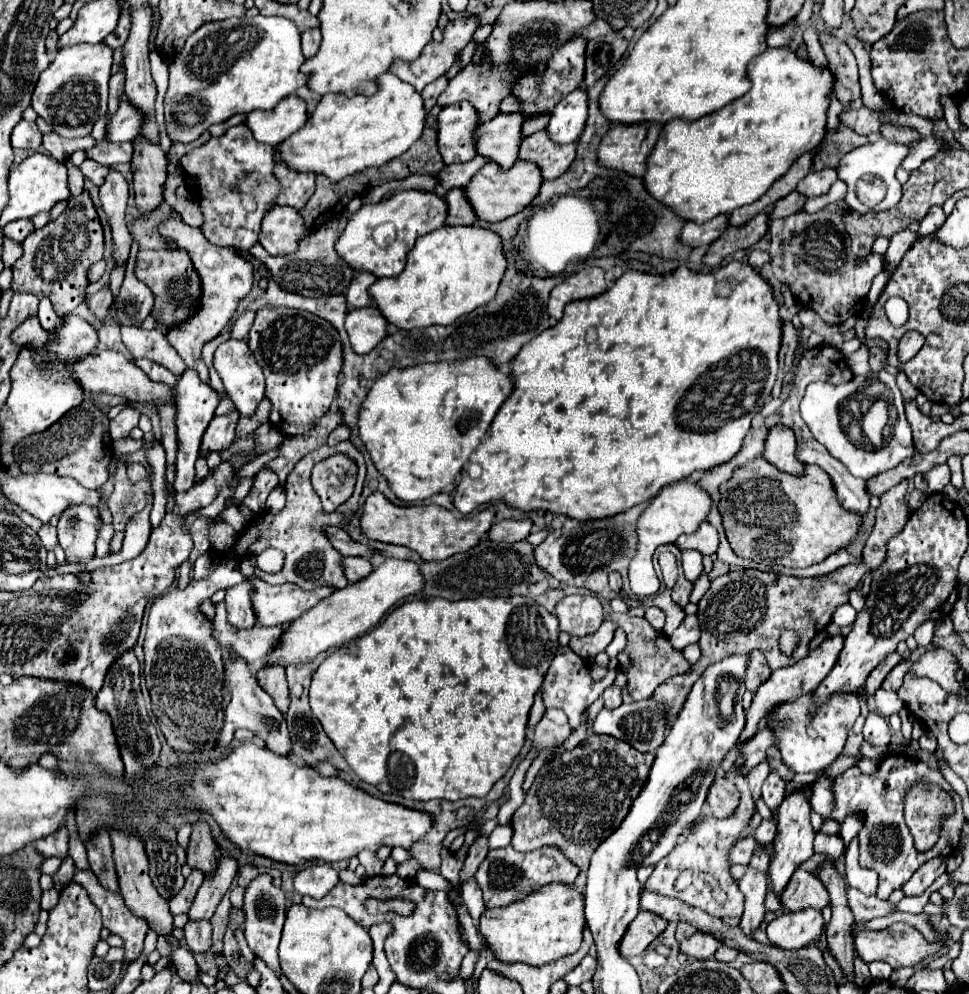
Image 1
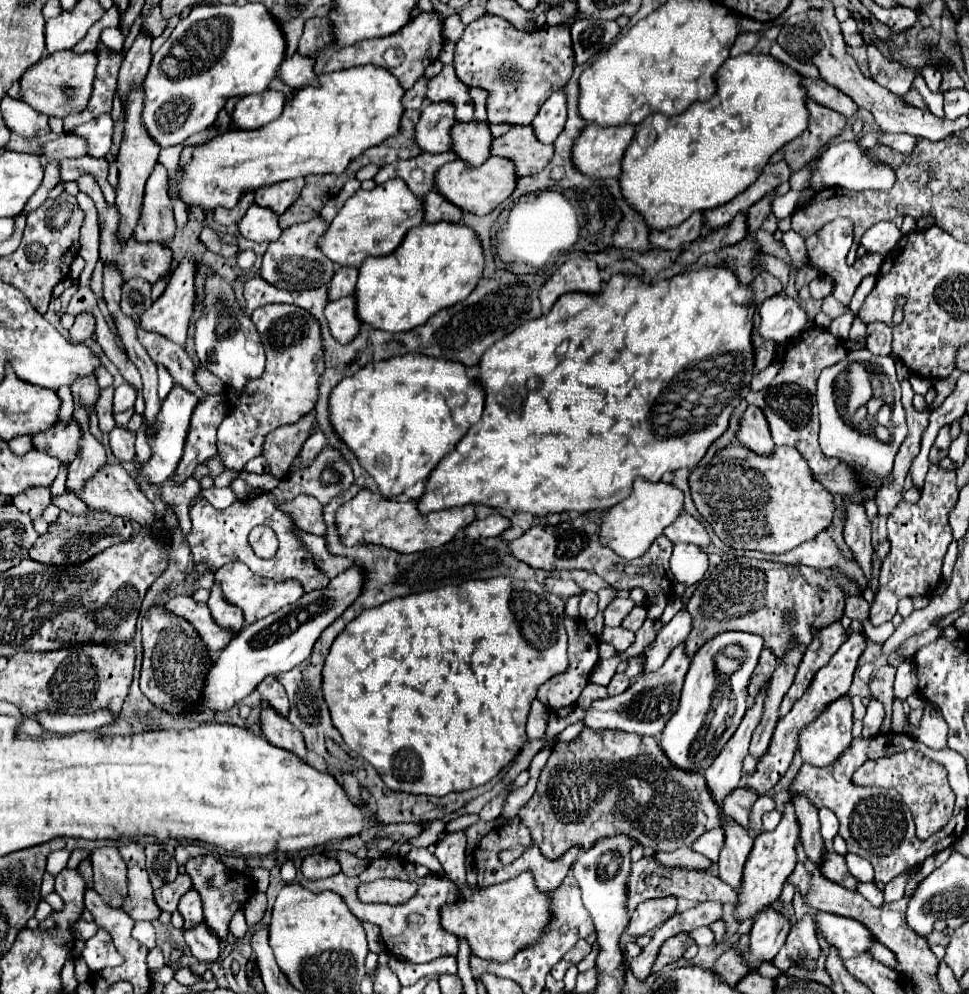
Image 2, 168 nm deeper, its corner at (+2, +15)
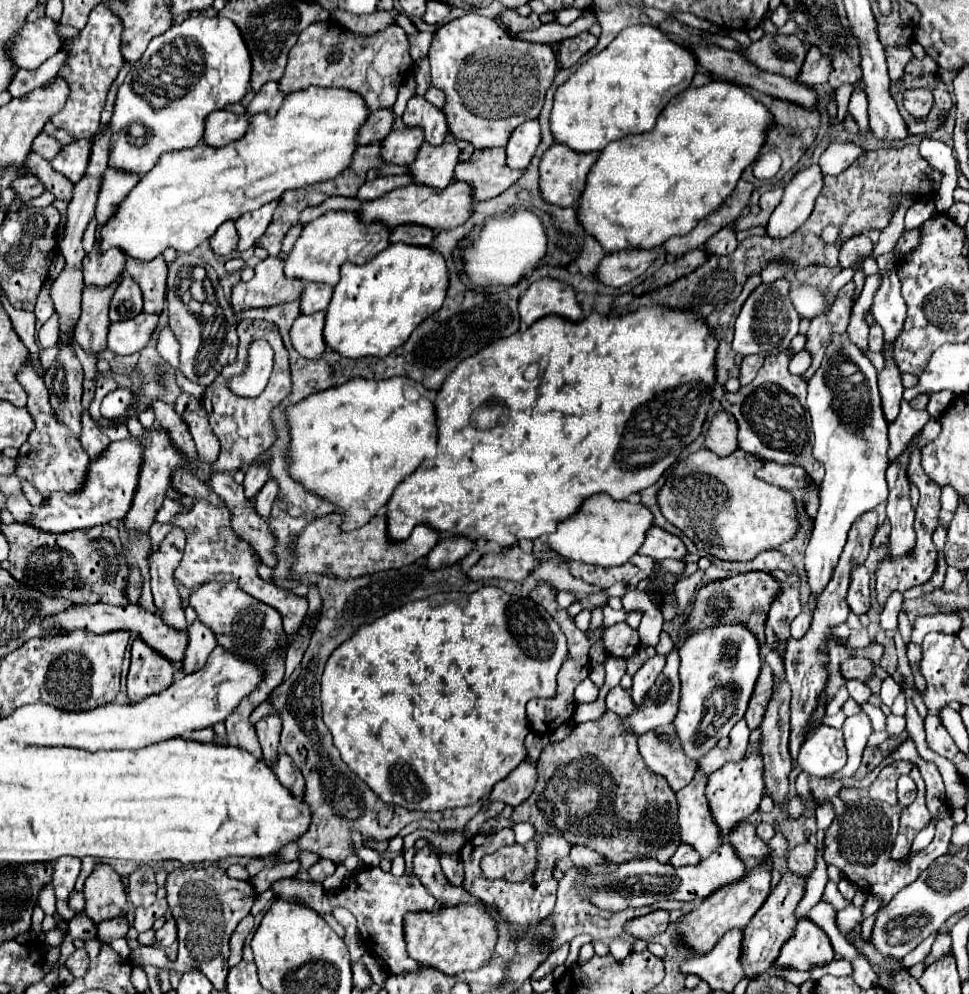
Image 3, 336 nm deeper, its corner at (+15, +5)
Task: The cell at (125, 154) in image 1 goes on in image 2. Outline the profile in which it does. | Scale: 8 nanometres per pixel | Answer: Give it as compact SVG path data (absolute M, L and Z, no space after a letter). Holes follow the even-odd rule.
M64 133L54 141L48 141L44 145L44 153L48 159L66 159L66 157L82 157L88 153L88 141L84 137L78 137L74 133Z

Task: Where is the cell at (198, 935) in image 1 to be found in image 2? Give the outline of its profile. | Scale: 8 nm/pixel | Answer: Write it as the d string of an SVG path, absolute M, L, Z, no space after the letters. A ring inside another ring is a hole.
M204 921L194 927L188 927L184 931L184 939L186 939L192 955L198 957L200 961L212 963L220 957L220 941Z

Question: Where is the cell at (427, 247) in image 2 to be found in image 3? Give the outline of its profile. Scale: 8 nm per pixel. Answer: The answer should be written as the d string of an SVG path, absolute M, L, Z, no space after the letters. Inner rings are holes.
M395 243L363 265L343 263L341 279L333 287L329 307L325 309L325 345L345 359L387 357L409 339L425 317L441 309L447 281L445 259L429 247Z

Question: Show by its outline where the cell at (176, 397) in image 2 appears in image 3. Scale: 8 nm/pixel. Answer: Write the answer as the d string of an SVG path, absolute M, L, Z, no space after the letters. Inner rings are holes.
M131 437L127 441L109 443L107 449L89 463L83 487L75 493L55 491L45 499L41 507L33 507L31 517L27 519L39 531L45 533L67 533L75 529L105 525L111 521L121 521L129 511L133 491L137 489L137 471L141 465L141 441Z

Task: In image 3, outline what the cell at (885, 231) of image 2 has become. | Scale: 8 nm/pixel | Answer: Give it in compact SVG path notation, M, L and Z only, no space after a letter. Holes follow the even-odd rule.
M855 235L855 237L847 239L841 245L841 249L839 249L839 263L843 267L851 267L857 261L857 257L861 257L861 255L869 257L871 249L873 249L873 243L871 243L871 239L867 235Z

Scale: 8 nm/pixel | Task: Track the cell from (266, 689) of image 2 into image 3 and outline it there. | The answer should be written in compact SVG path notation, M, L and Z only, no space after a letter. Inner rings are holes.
M275 715L265 717L255 725L255 729L259 735L259 743L263 747L263 761L273 765L279 755L277 747L279 747L279 735L281 735L281 719Z

